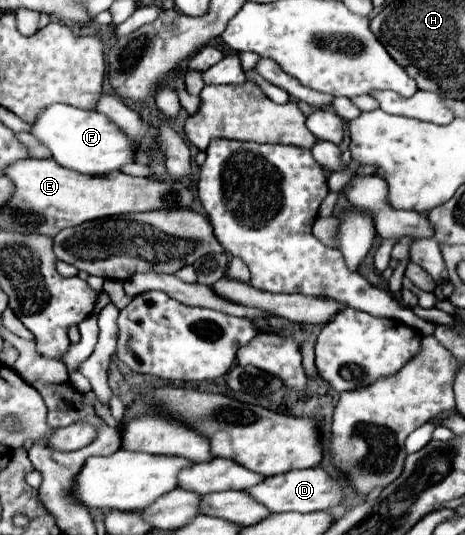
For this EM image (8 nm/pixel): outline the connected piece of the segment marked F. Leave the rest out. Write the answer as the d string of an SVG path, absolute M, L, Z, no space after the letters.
M53 104L45 108L35 120L31 134L51 150L57 164L63 164L65 168L77 170L81 174L103 176L103 172L121 172L125 164L135 162L135 144L131 144L131 138L123 134L123 130L115 128L107 116L93 110L89 112L71 108L67 104Z

